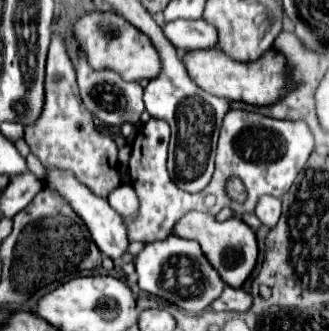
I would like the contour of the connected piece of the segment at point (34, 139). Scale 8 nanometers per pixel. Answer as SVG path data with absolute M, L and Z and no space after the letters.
M52 36L50 52L46 60L46 84L44 84L44 108L32 126L26 126L24 140L30 152L38 156L46 170L68 170L80 184L90 188L92 194L108 198L108 194L120 186L118 146L110 136L104 136L94 126L92 114L86 110L76 84L76 72L68 54L66 40Z

